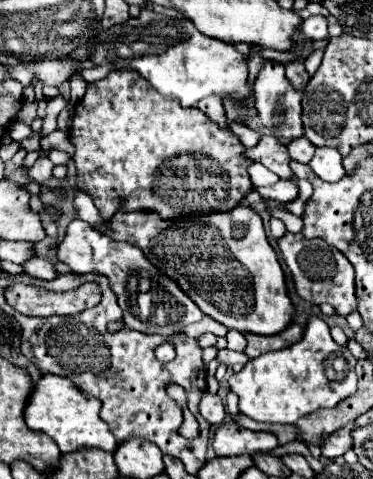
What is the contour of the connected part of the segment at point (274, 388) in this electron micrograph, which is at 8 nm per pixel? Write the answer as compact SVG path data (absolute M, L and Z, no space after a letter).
M310 315L306 321L304 335L298 343L274 351L264 353L256 359L250 359L240 373L234 373L228 379L230 391L240 397L240 411L254 421L264 423L296 423L296 419L310 415L322 407L334 407L348 395L356 391L356 377L352 373L352 363L356 359L350 357L350 375L340 379L330 379L326 375L326 359L334 353L342 353L344 349L330 337L328 325L322 317Z

